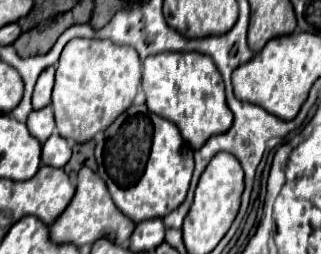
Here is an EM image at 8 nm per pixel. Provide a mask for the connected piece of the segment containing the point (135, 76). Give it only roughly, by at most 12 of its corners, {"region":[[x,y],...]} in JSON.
{"region":[[66,43],[52,93],[56,129],[84,143],[142,80],[134,47]]}

